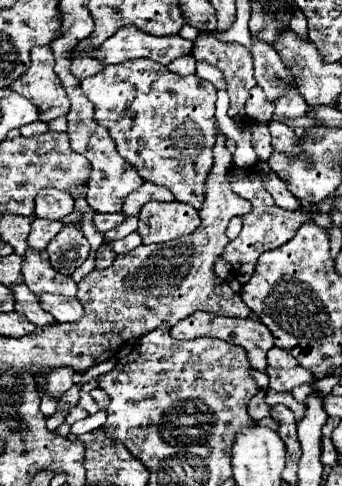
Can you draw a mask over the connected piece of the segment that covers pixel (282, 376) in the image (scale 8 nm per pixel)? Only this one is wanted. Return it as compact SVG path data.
M272 347L268 353L268 377L270 377L270 389L274 391L292 391L298 385L306 385L314 379L310 371L298 365L298 361L284 349Z

